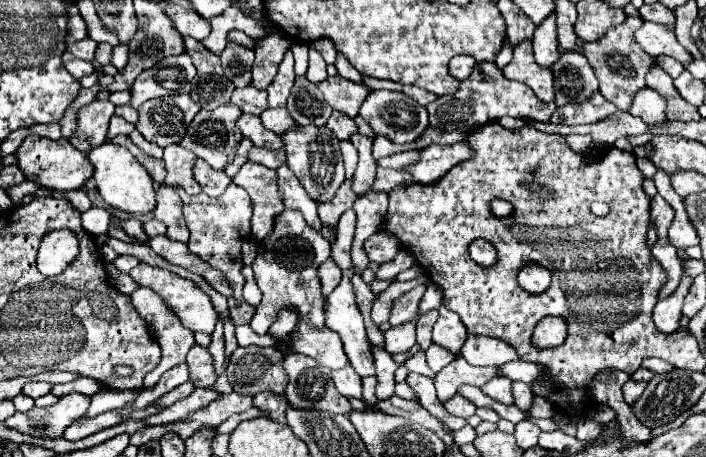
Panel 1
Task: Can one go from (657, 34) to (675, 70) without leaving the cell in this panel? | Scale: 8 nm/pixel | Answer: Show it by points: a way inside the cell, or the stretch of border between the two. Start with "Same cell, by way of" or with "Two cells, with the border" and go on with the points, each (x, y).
Two cells, with the border (655, 58), (658, 58), (660, 55), (665, 55), (677, 59), (678, 61), (680, 61), (681, 64), (685, 64)

